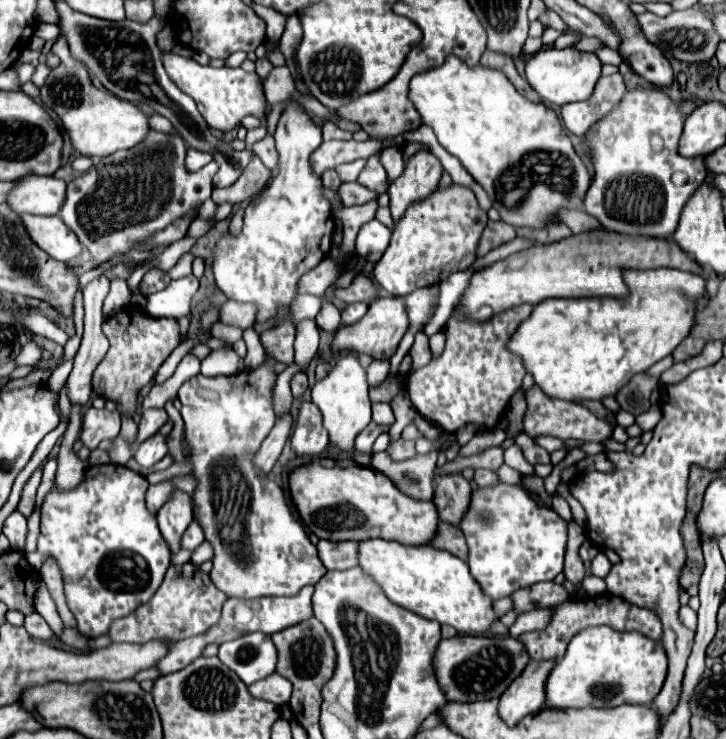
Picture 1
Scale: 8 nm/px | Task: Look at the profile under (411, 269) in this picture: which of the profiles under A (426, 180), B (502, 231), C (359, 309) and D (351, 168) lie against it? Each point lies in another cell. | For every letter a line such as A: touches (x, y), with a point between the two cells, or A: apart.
A: touches (416, 203)
B: touches (479, 239)
C: apart
D: apart

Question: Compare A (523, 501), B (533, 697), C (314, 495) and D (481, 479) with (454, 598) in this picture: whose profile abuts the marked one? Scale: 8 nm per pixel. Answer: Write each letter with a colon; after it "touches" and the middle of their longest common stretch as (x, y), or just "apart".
A: touches (477, 583)
B: apart
C: touches (395, 541)
D: apart

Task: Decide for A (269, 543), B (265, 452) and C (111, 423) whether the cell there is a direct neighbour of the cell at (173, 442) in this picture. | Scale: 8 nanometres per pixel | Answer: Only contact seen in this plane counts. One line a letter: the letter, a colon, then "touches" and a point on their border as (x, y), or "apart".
A: touches (183, 421)
B: apart
C: apart

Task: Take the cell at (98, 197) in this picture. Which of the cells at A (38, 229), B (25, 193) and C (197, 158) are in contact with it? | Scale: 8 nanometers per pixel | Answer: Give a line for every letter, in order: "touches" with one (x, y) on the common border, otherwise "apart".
A: touches (73, 231)
B: touches (65, 199)
C: touches (198, 169)

